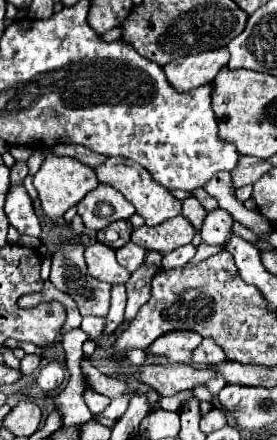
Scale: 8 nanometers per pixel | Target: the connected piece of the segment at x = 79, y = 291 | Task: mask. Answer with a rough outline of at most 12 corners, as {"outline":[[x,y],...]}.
{"outline":[[68,238],[50,254],[50,282],[82,316],[106,316],[110,284],[88,274],[84,244]]}

